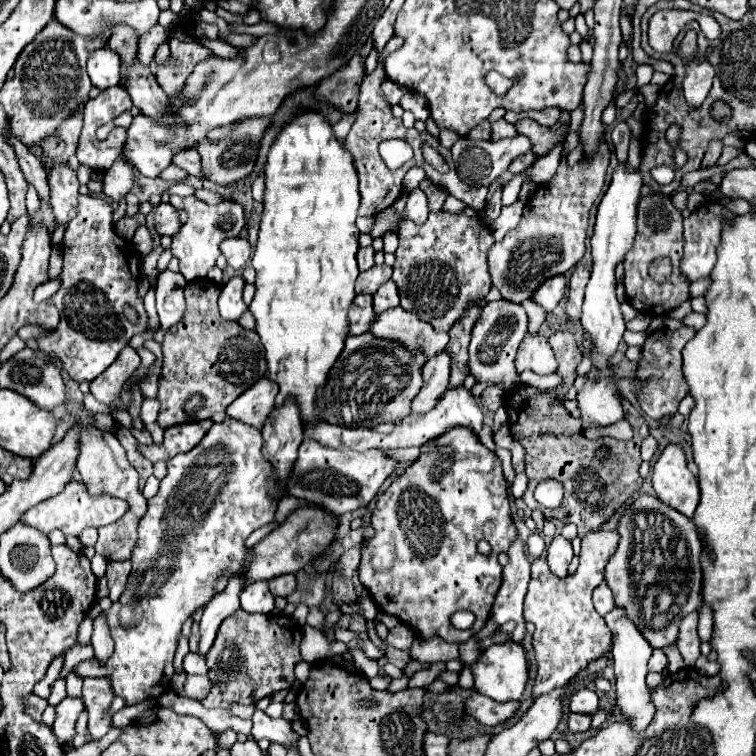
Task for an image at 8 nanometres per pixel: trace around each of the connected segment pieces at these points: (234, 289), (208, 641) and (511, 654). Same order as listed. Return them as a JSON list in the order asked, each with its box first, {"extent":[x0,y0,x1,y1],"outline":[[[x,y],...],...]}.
[{"extent":[219,275,247,319],"outline":[[[235,275],[231,277],[229,281],[225,281],[221,285],[221,295],[219,295],[219,311],[221,311],[221,317],[223,319],[239,319],[245,311],[247,311],[247,305],[243,303],[243,277]]]},{"extent":[197,575,243,655],"outline":[[[233,575],[225,587],[223,593],[215,595],[207,605],[205,611],[201,615],[199,627],[201,627],[201,641],[197,647],[199,655],[207,655],[207,651],[211,649],[217,629],[223,623],[225,617],[233,615],[239,609],[239,593],[243,589],[243,577],[241,575]]]},{"extent":[471,641,529,703],"outline":[[[511,641],[507,645],[489,645],[483,655],[479,657],[479,661],[475,665],[471,665],[473,675],[475,675],[475,689],[499,703],[507,703],[507,701],[521,701],[521,695],[525,691],[527,685],[527,673],[529,673],[529,665],[525,659],[525,651],[519,643]]]}]

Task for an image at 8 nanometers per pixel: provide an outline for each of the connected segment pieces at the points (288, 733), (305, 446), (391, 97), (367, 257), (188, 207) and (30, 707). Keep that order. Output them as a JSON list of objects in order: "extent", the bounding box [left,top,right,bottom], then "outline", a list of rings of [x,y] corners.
[{"extent":[253,709,297,749],"outline":[[[255,709],[253,715],[253,737],[255,739],[269,739],[271,743],[281,743],[285,747],[297,749],[297,735],[291,729],[289,721],[285,719],[271,719],[263,711]]]},{"extent":[287,439,397,515],"outline":[[[305,439],[299,447],[299,459],[287,481],[287,491],[297,499],[319,503],[323,507],[329,507],[329,511],[343,515],[367,507],[369,501],[377,495],[383,481],[393,475],[397,465],[397,459],[379,449],[371,449],[367,453],[345,453],[323,447],[313,439]]]},{"extent":[381,79,407,105],"outline":[[[385,79],[385,83],[381,83],[381,95],[389,101],[389,105],[397,105],[399,99],[407,93],[405,87],[399,87],[397,83],[393,83],[391,79]]]},{"extent":[357,247,373,271],"outline":[[[361,247],[357,251],[357,263],[359,263],[359,271],[367,271],[373,267],[373,247]]]},{"extent":[169,195,245,281],"outline":[[[171,195],[169,203],[185,209],[189,215],[187,223],[177,231],[177,235],[173,235],[173,243],[171,243],[171,253],[173,257],[179,259],[181,275],[187,281],[205,279],[209,269],[213,269],[217,257],[221,255],[219,243],[227,237],[237,237],[239,231],[245,227],[243,207],[235,201],[221,201],[217,205],[207,205],[197,197],[179,197],[179,195]]]},{"extent":[25,697,47,721],"outline":[[[29,697],[29,699],[25,699],[25,711],[29,711],[35,721],[41,721],[41,715],[43,715],[45,707],[47,707],[47,701],[41,699],[41,697]]]}]

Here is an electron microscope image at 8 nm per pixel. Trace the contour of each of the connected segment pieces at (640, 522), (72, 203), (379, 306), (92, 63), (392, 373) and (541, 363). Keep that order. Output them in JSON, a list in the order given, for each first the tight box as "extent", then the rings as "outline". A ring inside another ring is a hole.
[{"extent":[605,495,703,649],"outline":[[[641,495],[631,503],[631,507],[627,507],[627,511],[619,521],[617,531],[621,535],[619,547],[605,567],[605,581],[613,591],[615,605],[627,609],[627,615],[637,623],[637,627],[641,629],[641,633],[645,635],[645,639],[651,643],[653,649],[667,649],[679,639],[681,619],[703,605],[701,561],[699,561],[701,541],[697,537],[695,525],[689,517],[675,511],[673,507],[667,507],[657,497]]]},{"extent":[49,167,79,223],"outline":[[[53,167],[49,173],[51,185],[51,205],[55,213],[55,221],[67,223],[77,213],[77,195],[79,195],[79,181],[77,173],[65,167]]]},{"extent":[373,281,399,313],"outline":[[[387,281],[381,285],[381,289],[373,295],[373,305],[375,305],[375,311],[381,313],[381,311],[387,311],[389,307],[397,307],[399,305],[399,295],[397,295],[397,287],[393,281]]]},{"extent":[87,47,119,91],"outline":[[[109,47],[93,51],[87,61],[87,73],[91,83],[101,91],[119,85],[119,55]]]},{"extent":[323,333,425,427],"outline":[[[363,333],[363,335],[349,335],[345,341],[345,349],[341,351],[337,363],[333,365],[329,373],[327,387],[323,391],[325,397],[325,409],[323,419],[333,425],[341,427],[375,427],[377,423],[397,421],[411,413],[411,401],[419,395],[423,387],[421,367],[425,363],[425,355],[421,351],[409,351],[409,347],[401,347],[401,343],[393,343],[391,339],[377,339],[375,335]]]},{"extent":[517,333,557,375],"outline":[[[527,333],[519,351],[517,351],[517,373],[531,369],[537,375],[551,375],[557,371],[557,359],[553,355],[553,349],[547,343],[547,337],[531,335]]]}]

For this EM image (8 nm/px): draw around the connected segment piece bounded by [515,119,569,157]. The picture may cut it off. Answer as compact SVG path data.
M521 119L515 123L515 129L519 135L529 137L529 141L533 141L533 155L543 157L547 155L557 143L565 141L565 135L569 133L569 125L555 125L555 127L541 127L539 123L531 121L531 119Z

